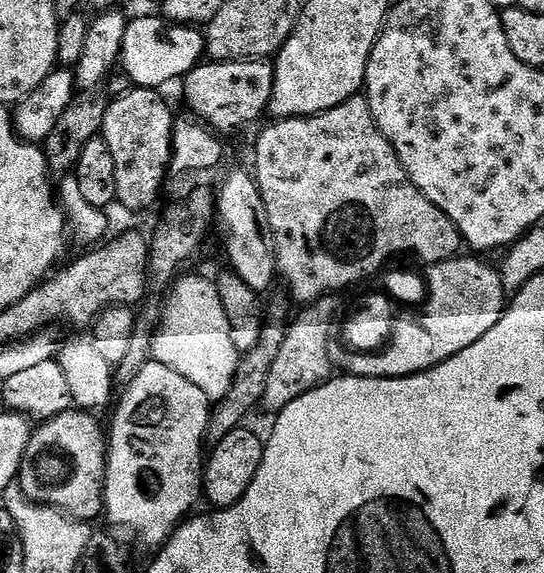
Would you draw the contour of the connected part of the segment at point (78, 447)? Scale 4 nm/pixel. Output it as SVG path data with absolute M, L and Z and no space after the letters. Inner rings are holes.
M71 408L55 418L39 421L30 431L28 448L24 452L18 481L27 500L59 510L75 522L93 523L93 518L103 513L106 484L106 452L108 438L101 426L86 408Z

